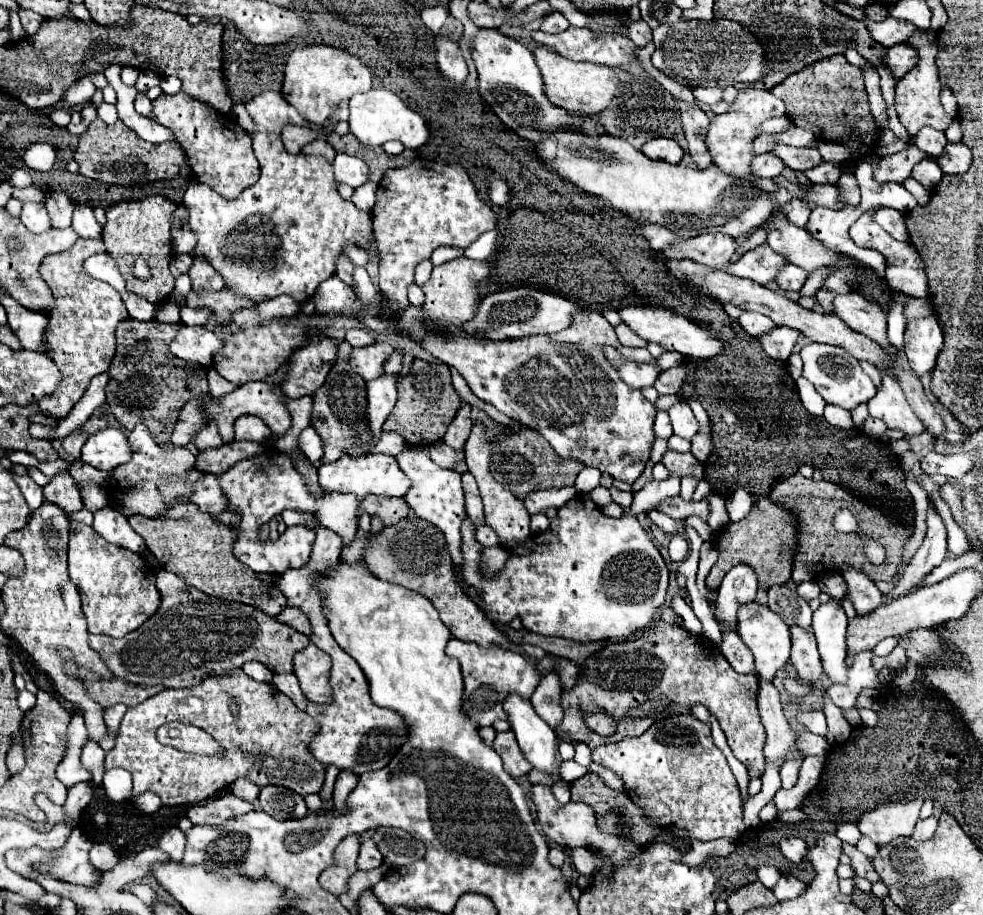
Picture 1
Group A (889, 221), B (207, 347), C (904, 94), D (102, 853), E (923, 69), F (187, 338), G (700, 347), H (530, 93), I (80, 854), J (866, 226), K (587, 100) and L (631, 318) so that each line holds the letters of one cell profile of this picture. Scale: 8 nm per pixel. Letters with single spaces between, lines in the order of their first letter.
A
B F
C E
D
G L
H
I
J
K

